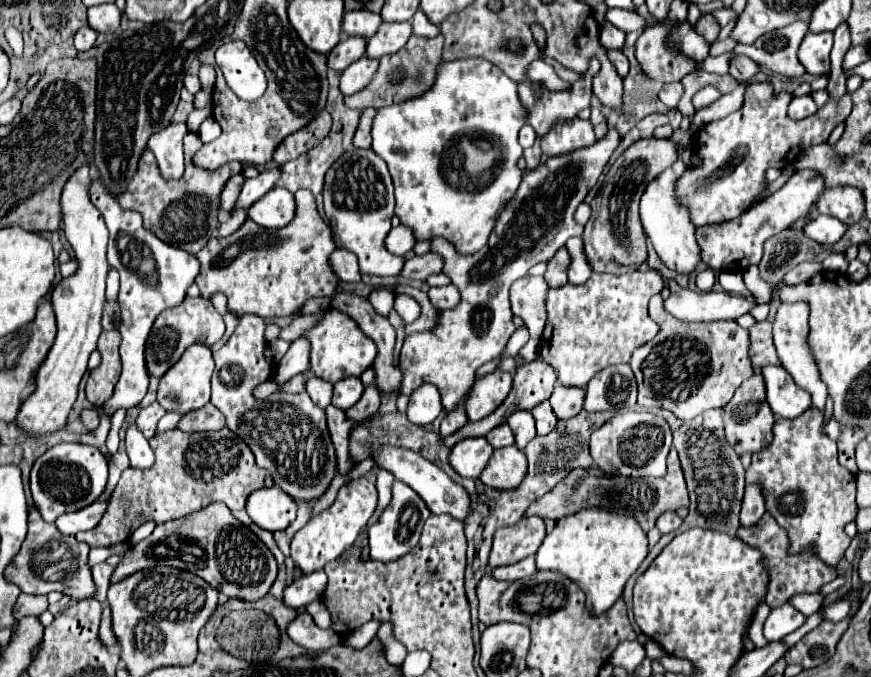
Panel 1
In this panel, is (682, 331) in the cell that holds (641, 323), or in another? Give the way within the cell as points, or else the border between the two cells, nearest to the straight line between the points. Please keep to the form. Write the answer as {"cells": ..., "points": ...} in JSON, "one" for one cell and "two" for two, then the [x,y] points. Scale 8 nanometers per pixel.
{"cells":"two","points":[[630,365],[634,351],[653,340],[659,333],[659,325],[649,316],[648,305],[654,295],[660,294]]}

